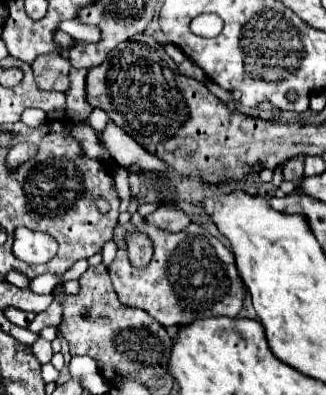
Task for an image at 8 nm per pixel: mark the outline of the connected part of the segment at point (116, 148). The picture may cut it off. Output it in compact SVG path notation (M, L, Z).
M107 122L105 130L101 132L99 142L111 154L111 158L123 168L129 168L135 164L149 172L165 172L167 170L167 166L161 164L161 160L155 160L155 156L151 156L143 146L139 146L129 134L121 132L121 128L113 122Z

